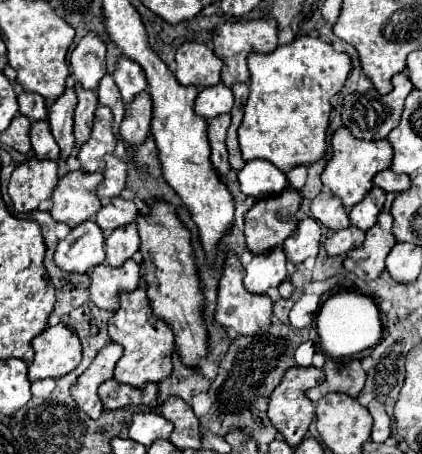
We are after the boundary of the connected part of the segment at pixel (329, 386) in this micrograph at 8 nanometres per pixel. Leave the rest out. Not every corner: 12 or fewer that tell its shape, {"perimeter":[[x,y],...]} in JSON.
{"perimeter":[[328,358],[324,382],[306,392],[318,402],[330,392],[356,398],[366,382],[358,358]]}

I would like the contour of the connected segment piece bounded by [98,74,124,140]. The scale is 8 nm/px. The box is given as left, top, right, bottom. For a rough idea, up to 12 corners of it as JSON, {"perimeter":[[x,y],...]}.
{"perimeter":[[106,74],[100,80],[98,102],[110,106],[114,114],[114,134],[124,118],[124,104],[120,90]]}

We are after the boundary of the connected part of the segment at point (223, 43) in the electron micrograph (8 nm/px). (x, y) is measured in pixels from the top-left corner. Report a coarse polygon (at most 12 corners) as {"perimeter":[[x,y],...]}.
{"perimeter":[[274,20],[224,24],[214,52],[234,92],[226,146],[232,170],[244,166],[236,130],[248,98],[252,52],[278,48]]}

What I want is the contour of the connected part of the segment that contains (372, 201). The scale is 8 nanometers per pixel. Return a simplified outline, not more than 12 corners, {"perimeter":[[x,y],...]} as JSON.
{"perimeter":[[374,186],[350,210],[350,222],[360,230],[376,224],[384,206],[384,190]]}

